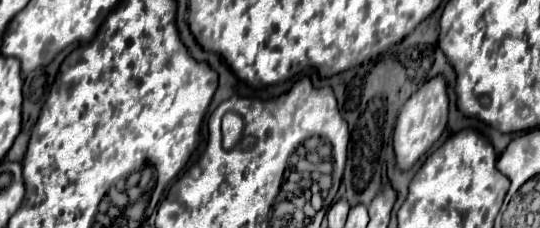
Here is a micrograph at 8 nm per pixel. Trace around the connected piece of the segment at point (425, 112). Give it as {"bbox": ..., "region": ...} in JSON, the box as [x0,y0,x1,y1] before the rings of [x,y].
{"bbox":[393,77,447,171],"region":[[[433,77],[423,85],[415,95],[409,97],[409,101],[403,105],[393,133],[393,149],[395,149],[395,163],[399,171],[409,171],[441,137],[445,125],[447,125],[447,83],[443,77]]]}

